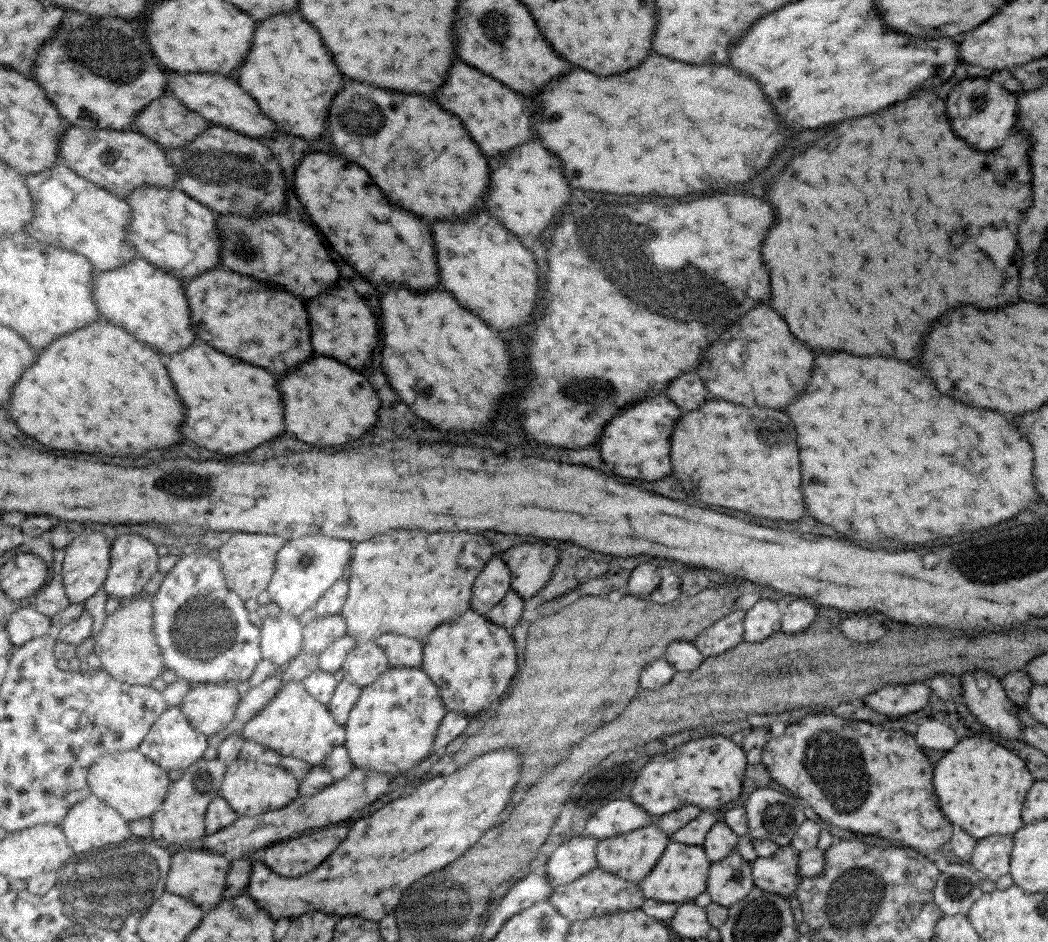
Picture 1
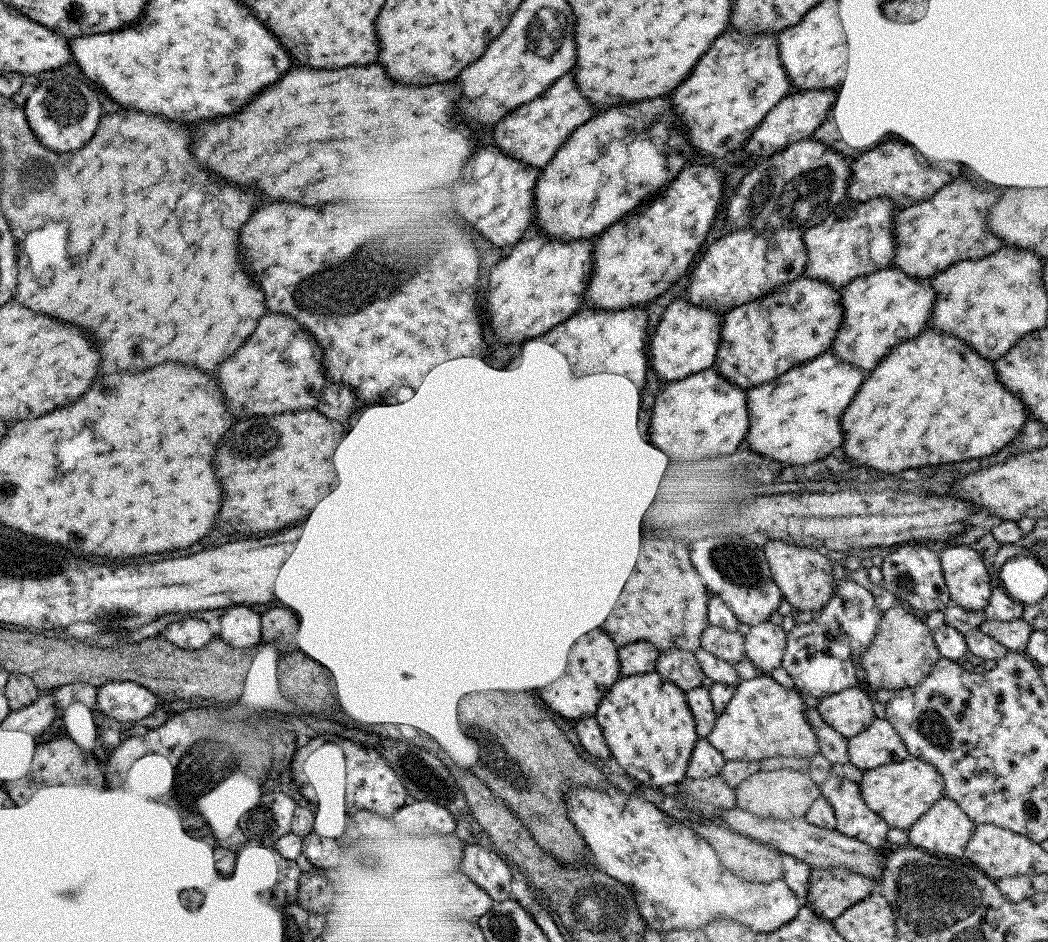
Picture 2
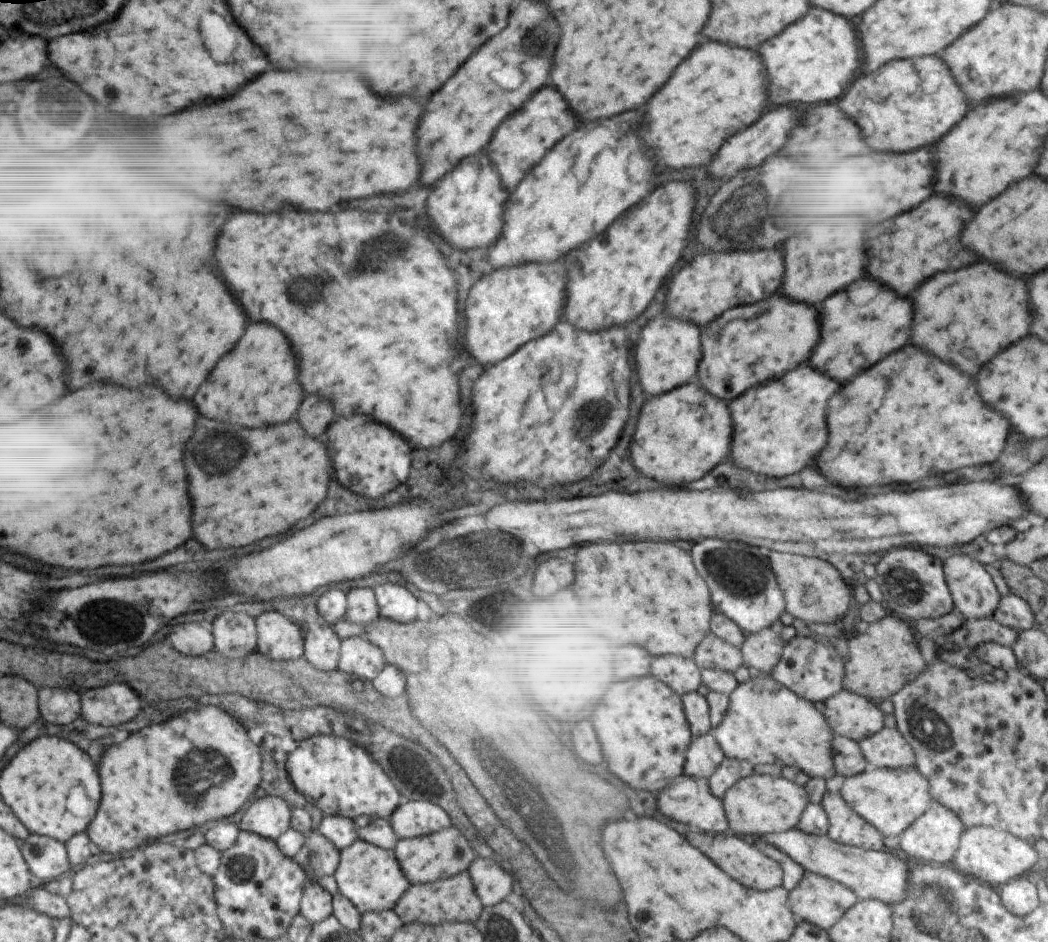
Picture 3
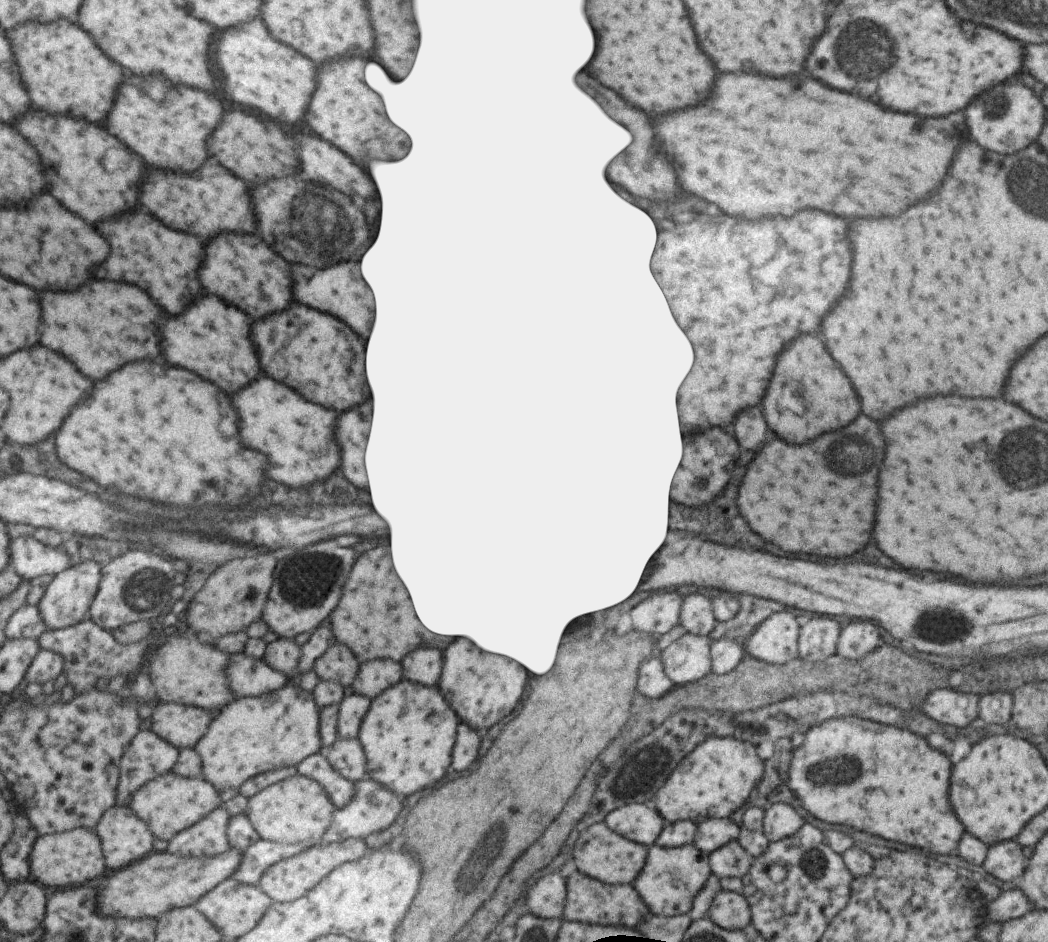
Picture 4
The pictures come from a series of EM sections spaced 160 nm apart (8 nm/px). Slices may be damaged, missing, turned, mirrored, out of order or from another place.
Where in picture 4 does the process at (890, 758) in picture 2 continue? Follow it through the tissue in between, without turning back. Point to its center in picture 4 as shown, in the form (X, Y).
(149, 757)

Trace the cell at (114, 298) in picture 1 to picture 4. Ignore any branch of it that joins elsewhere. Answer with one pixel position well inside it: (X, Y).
(214, 341)

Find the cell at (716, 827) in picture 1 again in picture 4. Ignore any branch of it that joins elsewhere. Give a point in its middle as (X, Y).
(732, 861)

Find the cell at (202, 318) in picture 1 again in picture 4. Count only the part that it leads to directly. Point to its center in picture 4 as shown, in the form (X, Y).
(317, 354)

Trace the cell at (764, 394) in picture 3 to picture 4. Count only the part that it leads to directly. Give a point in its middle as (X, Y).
(298, 437)

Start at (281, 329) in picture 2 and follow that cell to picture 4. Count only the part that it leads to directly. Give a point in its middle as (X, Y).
(793, 414)

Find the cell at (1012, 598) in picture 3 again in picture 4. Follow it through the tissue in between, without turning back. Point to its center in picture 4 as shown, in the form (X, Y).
(27, 624)

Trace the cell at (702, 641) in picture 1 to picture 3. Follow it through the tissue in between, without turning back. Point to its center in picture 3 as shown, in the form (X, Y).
(322, 646)

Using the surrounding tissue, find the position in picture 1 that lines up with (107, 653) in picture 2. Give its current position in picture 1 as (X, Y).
(940, 653)

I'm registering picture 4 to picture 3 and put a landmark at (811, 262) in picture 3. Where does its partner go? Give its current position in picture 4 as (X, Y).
(236, 262)

